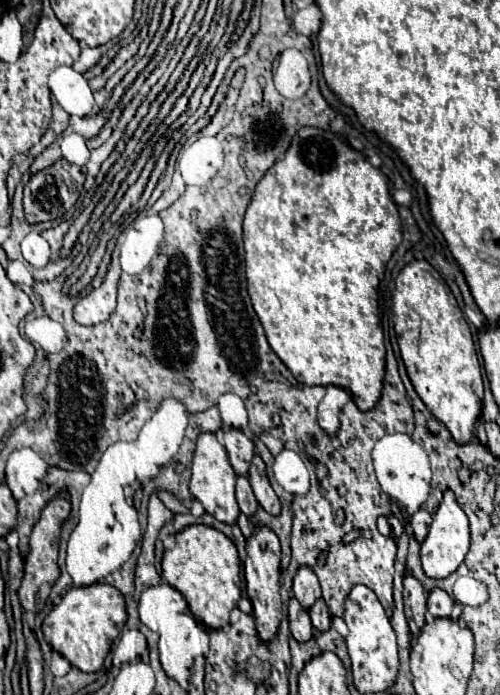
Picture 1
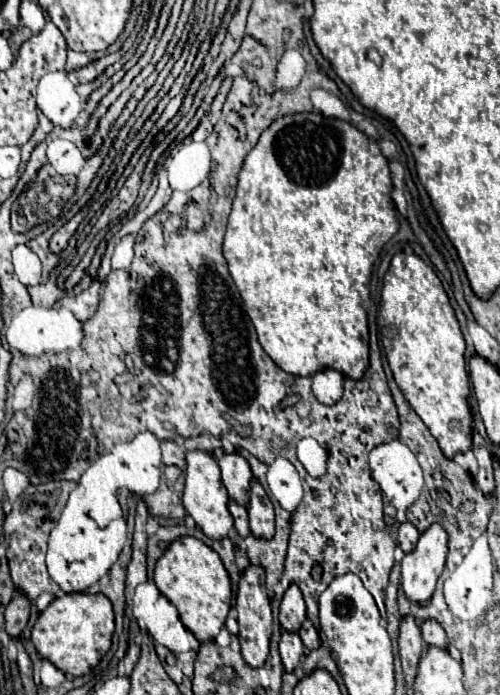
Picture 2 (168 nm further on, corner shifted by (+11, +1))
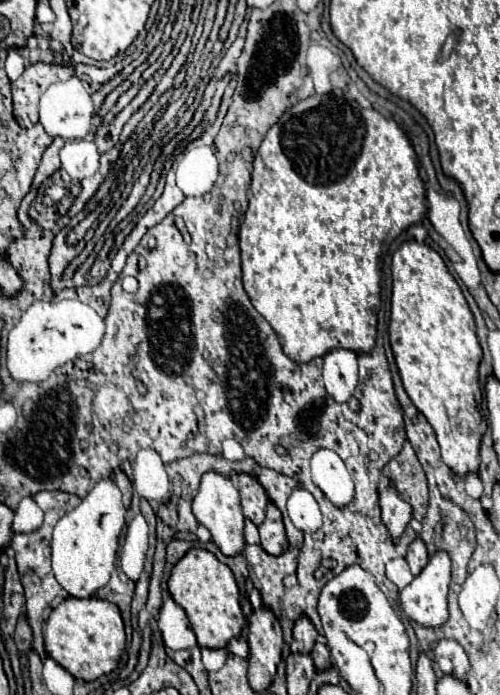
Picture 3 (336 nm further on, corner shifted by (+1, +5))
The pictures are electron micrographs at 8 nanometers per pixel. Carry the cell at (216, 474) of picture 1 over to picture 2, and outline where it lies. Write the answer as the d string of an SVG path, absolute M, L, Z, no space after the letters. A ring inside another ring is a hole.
M188 452L186 454L186 488L182 494L182 504L186 512L194 518L196 526L212 540L222 540L228 536L230 528L234 528L234 518L228 510L228 492L220 480L220 468L212 454L206 452Z

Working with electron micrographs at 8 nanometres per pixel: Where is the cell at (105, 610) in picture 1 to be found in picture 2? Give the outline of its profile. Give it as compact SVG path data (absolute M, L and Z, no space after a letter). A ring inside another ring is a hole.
M64 594L50 602L32 628L32 644L42 658L70 676L88 674L112 646L114 612L104 594Z

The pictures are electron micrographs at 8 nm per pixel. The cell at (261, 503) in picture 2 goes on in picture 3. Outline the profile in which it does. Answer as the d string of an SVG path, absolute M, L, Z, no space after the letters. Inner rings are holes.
M272 502L268 504L266 518L260 524L260 546L268 554L276 554L276 556L282 554L284 548L288 546L284 522L282 522L282 514L280 514L280 510Z

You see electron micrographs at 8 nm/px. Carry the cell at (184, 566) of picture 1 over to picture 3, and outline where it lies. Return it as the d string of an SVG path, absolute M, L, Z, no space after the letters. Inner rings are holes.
M190 548L168 578L168 590L176 604L180 604L190 620L190 626L202 648L222 648L230 638L240 636L244 626L244 614L240 608L240 590L232 570L220 562L206 548Z

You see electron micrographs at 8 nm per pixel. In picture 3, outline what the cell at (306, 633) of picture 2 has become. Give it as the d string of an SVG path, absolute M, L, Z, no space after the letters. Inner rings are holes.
M316 642L316 644L314 644L314 648L312 648L312 658L314 658L314 666L316 666L318 670L324 670L324 668L328 668L328 666L332 664L330 652L328 652L326 644L322 644L322 642Z

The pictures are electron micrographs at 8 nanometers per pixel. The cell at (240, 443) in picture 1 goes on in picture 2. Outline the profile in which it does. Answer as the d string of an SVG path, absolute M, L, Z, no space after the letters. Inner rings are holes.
M222 452L218 456L218 466L222 470L222 482L228 490L230 500L240 506L248 506L248 494L252 482L252 470L248 462L238 452L236 454Z

